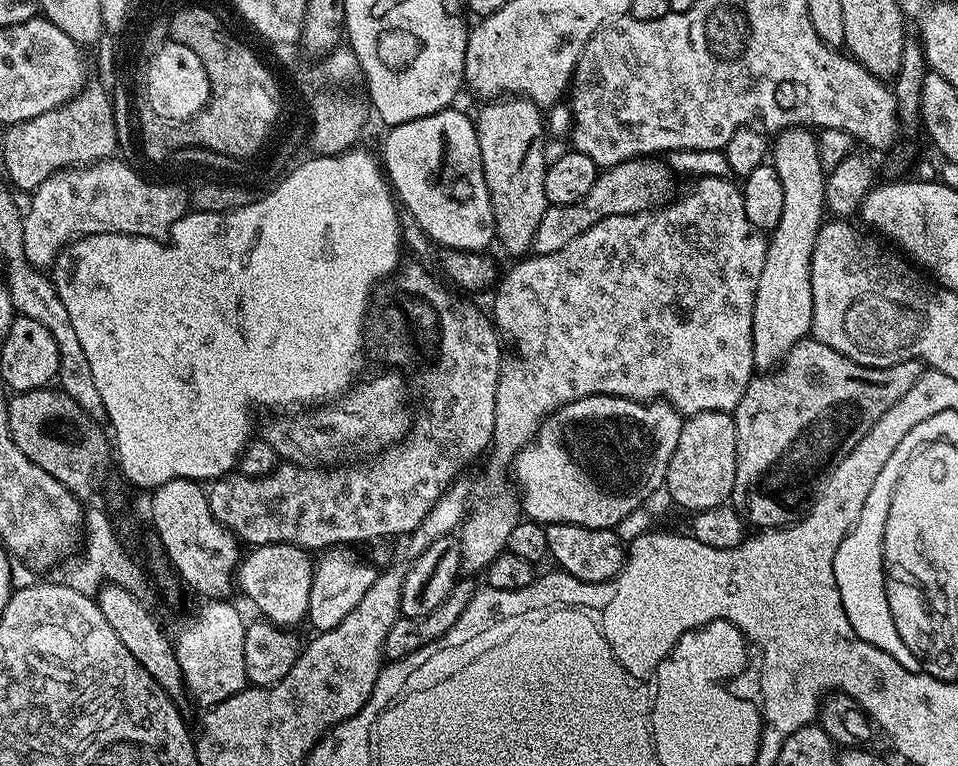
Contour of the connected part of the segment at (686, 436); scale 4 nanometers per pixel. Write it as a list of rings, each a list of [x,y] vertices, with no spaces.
[[[703,412],[687,417],[682,426],[682,434],[678,434],[678,446],[674,446],[674,454],[670,458],[670,466],[666,470],[664,488],[668,496],[688,514],[705,512],[711,508],[723,508],[731,501],[734,490],[734,474],[736,473],[736,421],[726,412]]]

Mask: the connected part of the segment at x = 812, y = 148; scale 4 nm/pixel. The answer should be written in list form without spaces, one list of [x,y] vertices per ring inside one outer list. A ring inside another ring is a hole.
[[[807,127],[784,129],[771,145],[770,162],[778,170],[778,178],[782,182],[782,218],[767,237],[766,262],[762,262],[762,278],[758,278],[752,307],[752,363],[760,370],[777,367],[784,359],[784,355],[799,340],[805,339],[811,333],[808,331],[814,328],[812,254],[814,242],[826,220],[824,203],[826,169],[820,160],[820,141],[817,133]]]

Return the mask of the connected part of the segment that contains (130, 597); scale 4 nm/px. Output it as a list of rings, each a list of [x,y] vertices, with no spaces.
[[[105,583],[95,594],[94,599],[96,605],[102,610],[102,618],[106,618],[114,634],[122,638],[122,646],[126,646],[126,650],[130,650],[130,654],[134,654],[134,658],[142,662],[142,666],[158,682],[158,686],[162,686],[162,690],[166,690],[166,694],[170,697],[180,698],[180,695],[183,697],[186,689],[182,666],[178,666],[176,646],[170,639],[169,633],[167,636],[160,629],[156,622],[157,615],[150,610],[145,610],[134,594],[120,584]]]

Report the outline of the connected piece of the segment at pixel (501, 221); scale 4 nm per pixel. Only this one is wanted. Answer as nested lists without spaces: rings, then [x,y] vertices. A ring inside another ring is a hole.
[[[522,96],[489,100],[483,107],[480,113],[475,113],[474,123],[478,150],[482,154],[486,190],[490,194],[490,206],[494,210],[496,240],[512,258],[520,258],[531,249],[534,230],[538,230],[542,214],[546,214],[550,207],[544,189],[546,116],[541,105],[533,100],[525,100]]]

